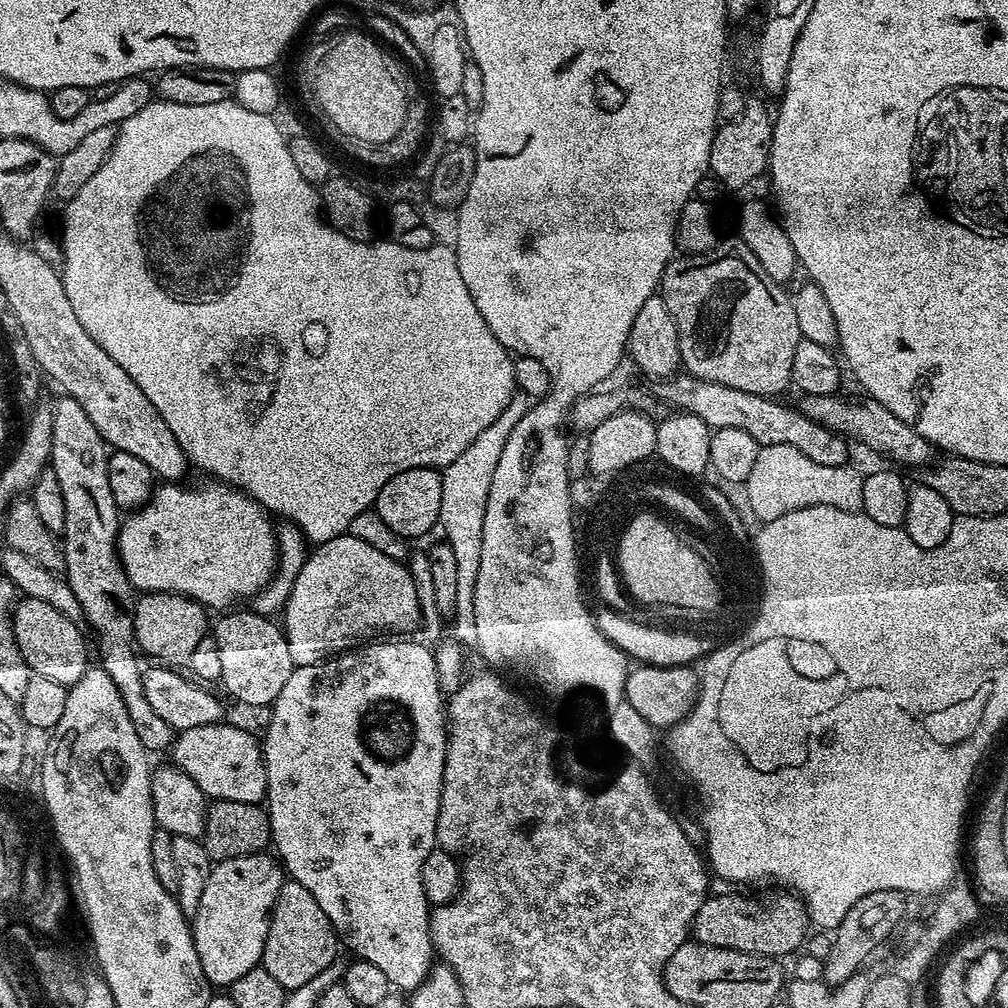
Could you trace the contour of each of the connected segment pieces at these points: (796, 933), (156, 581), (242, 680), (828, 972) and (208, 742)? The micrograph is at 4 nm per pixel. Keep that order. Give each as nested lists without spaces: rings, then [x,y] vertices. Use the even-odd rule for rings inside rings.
[[[788,892],[758,896],[709,895],[692,923],[691,939],[697,944],[753,952],[759,956],[791,957],[810,932],[808,912],[800,898]]]
[[[215,478],[205,484],[183,488],[180,482],[164,482],[153,487],[146,503],[123,517],[116,547],[120,561],[137,593],[176,592],[204,605],[205,609],[228,610],[239,600],[255,597],[265,588],[276,570],[276,533],[268,509],[251,500],[245,492]]]
[[[232,610],[227,614],[221,615],[224,616],[220,621],[215,621],[214,624],[214,635],[216,641],[218,642],[218,655],[220,655],[220,661],[222,661],[222,674],[220,675],[219,683],[224,684],[224,688],[237,700],[240,704],[249,704],[252,708],[260,708],[263,706],[270,706],[278,698],[278,693],[282,691],[282,686],[286,686],[286,678],[290,678],[290,674],[293,670],[293,665],[290,660],[289,647],[287,645],[287,638],[284,636],[283,627],[275,619],[269,618],[267,616],[260,615],[259,612],[255,610],[249,610],[249,612],[236,612],[240,610]]]
[[[876,890],[863,895],[846,912],[842,922],[834,929],[830,954],[824,963],[823,981],[836,987],[856,974],[864,960],[897,928],[906,912],[905,893],[896,890]]]
[[[228,723],[194,726],[179,733],[172,741],[171,763],[190,774],[190,778],[194,778],[194,783],[198,785],[198,790],[202,790],[209,801],[260,804],[268,795],[261,741],[257,737],[255,740],[246,729]]]

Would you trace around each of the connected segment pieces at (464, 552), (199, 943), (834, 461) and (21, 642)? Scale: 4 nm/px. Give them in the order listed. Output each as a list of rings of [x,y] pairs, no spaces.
[[[513,394],[506,410],[450,462],[450,466],[442,472],[442,510],[438,521],[444,527],[443,539],[454,550],[454,567],[458,569],[458,602],[456,613],[450,617],[451,634],[461,645],[475,645],[477,627],[474,622],[474,590],[478,579],[479,562],[482,551],[482,528],[486,515],[487,495],[490,494],[491,478],[494,470],[498,470],[498,458],[502,458],[502,446],[506,446],[510,438],[510,430],[518,426],[518,422],[529,415],[530,400],[523,394]]]
[[[263,851],[246,854],[242,858],[215,861],[210,878],[206,878],[206,890],[202,890],[202,902],[196,907],[195,916],[191,917],[192,941],[198,950],[198,962],[202,962],[202,974],[206,974],[208,983],[217,989],[227,989],[238,982],[242,974],[250,974],[250,970],[254,970],[263,961],[268,919],[272,917],[278,890],[286,879],[283,867],[268,855],[267,851]]]
[[[687,374],[669,376],[657,384],[660,384],[654,391],[657,401],[665,400],[668,404],[674,404],[674,408],[681,412],[694,413],[713,430],[742,430],[761,446],[794,446],[794,450],[802,450],[802,454],[806,454],[810,462],[818,462],[818,466],[845,466],[849,463],[850,444],[845,437],[809,419],[797,407],[779,404],[779,399],[746,394],[746,390],[734,390],[734,386],[698,380]]]
[[[38,598],[21,599],[12,610],[12,629],[18,650],[22,650],[22,658],[35,675],[65,686],[78,682],[90,666],[88,648],[84,645],[80,627],[77,621],[58,614],[50,602],[38,602]]]

